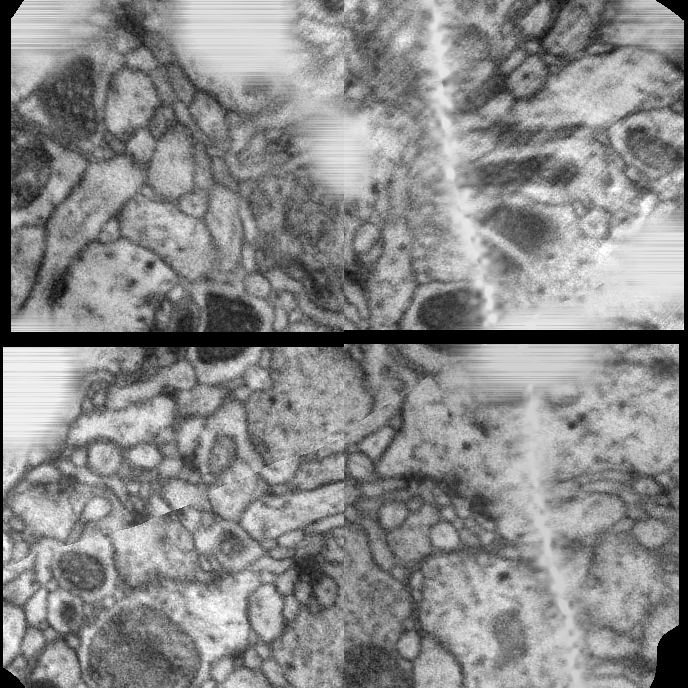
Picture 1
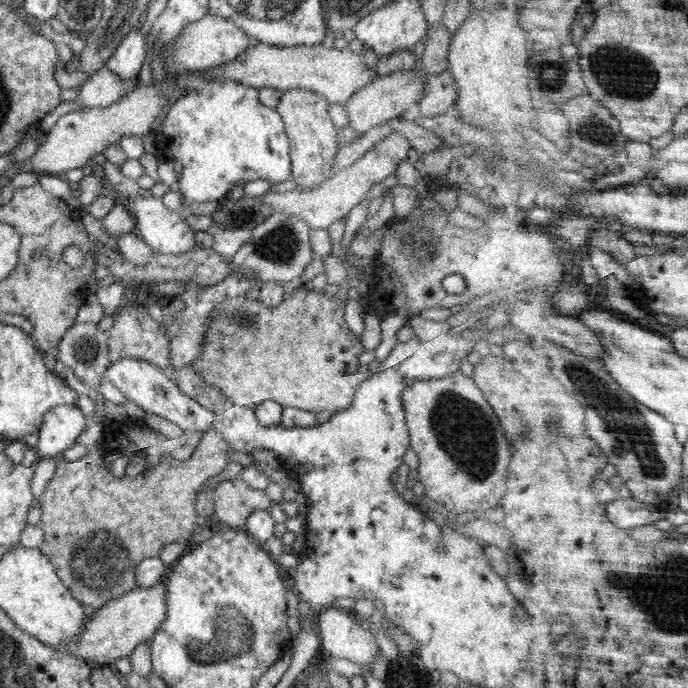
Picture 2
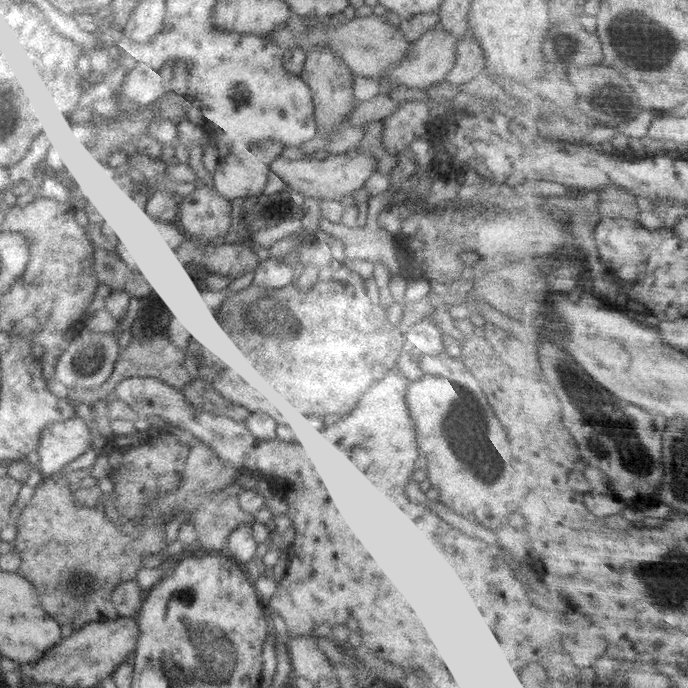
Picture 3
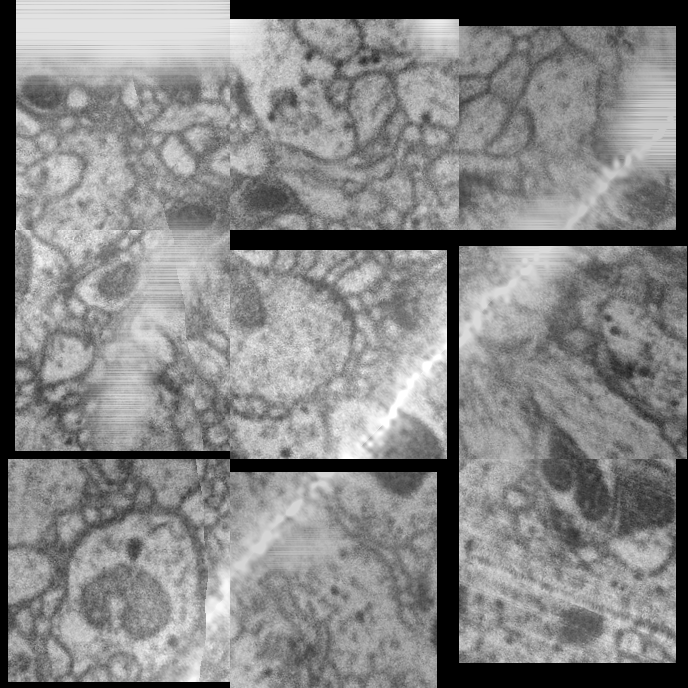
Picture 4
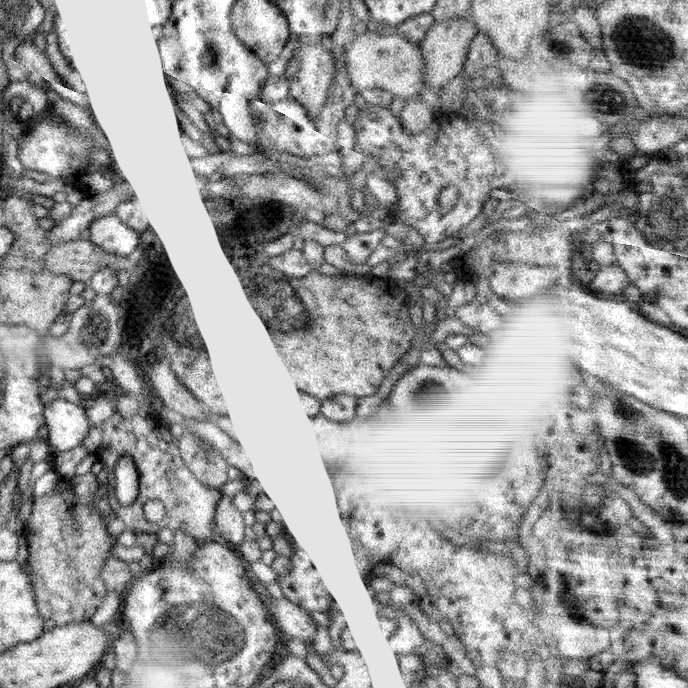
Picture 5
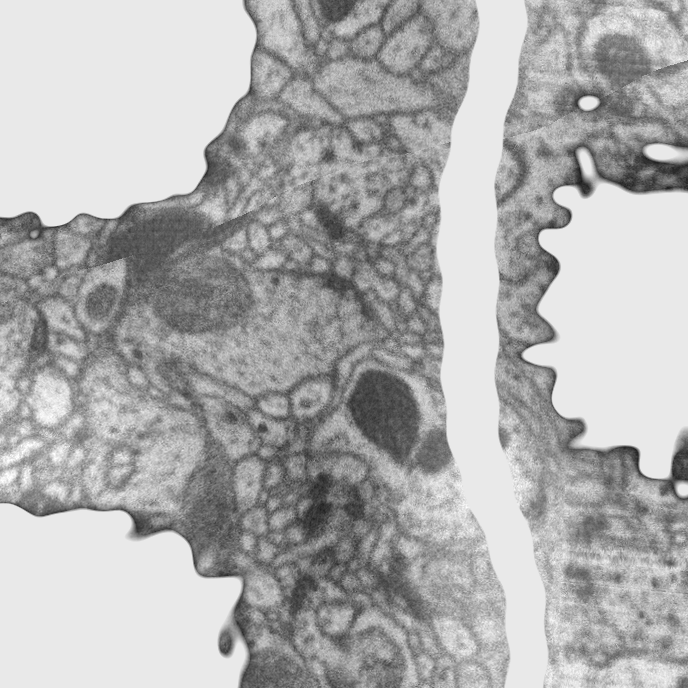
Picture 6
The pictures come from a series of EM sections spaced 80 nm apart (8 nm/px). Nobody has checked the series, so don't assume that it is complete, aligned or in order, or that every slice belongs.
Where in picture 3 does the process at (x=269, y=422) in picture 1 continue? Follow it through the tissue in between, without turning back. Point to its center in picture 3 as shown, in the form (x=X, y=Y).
(x=315, y=354)

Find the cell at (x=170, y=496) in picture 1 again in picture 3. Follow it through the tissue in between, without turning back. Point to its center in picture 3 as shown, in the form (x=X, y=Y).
(x=152, y=356)

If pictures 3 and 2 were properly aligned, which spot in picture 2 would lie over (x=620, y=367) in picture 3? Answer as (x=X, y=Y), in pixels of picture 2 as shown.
(x=641, y=374)

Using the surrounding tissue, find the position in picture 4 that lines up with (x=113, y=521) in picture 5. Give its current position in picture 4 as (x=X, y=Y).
(x=77, y=463)

